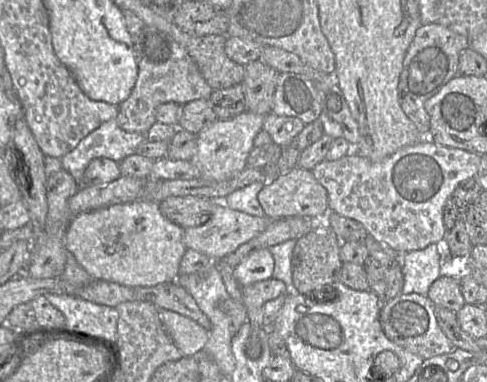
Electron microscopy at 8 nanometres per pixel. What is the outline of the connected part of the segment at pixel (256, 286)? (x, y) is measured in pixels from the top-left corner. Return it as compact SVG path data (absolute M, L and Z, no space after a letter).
M272 277L241 287L243 303L247 310L247 322L255 329L262 329L263 306L266 302L290 291L284 282Z

